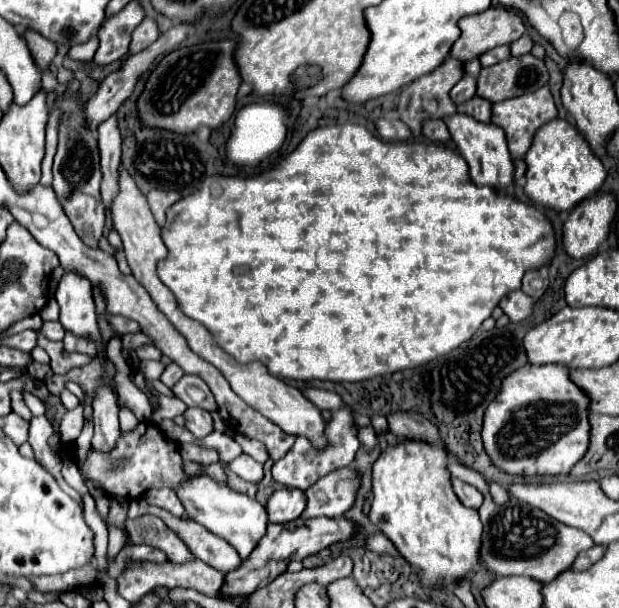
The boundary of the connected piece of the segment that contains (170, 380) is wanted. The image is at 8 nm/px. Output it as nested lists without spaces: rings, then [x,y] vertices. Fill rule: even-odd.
[[[169,364],[167,368],[165,368],[165,372],[161,374],[161,382],[165,384],[165,386],[169,386],[169,388],[173,388],[177,382],[179,382],[179,378],[183,376],[185,372],[181,370],[181,366],[177,366],[177,364]]]

